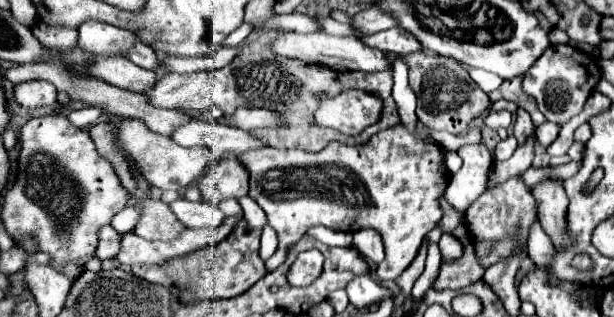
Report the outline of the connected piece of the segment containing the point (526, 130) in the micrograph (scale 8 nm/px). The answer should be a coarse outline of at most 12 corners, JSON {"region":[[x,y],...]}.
{"region":[[525,110],[515,114],[515,138],[519,146],[533,136],[535,126]]}

